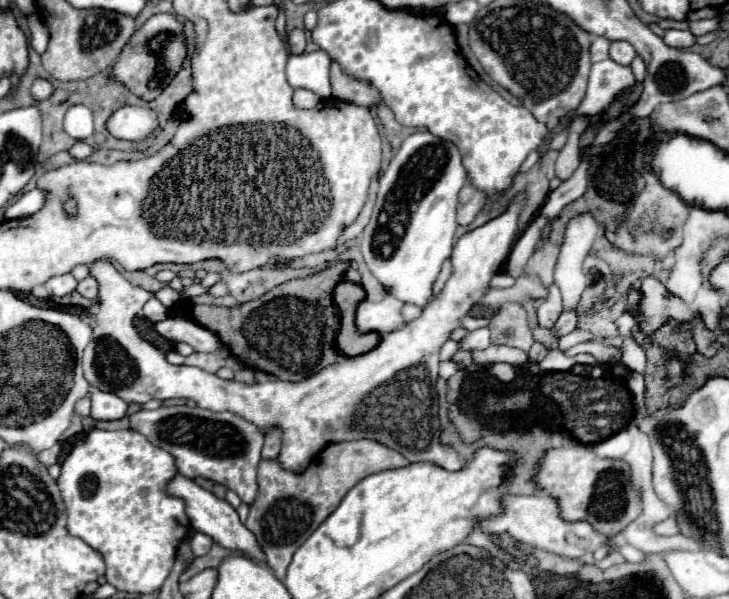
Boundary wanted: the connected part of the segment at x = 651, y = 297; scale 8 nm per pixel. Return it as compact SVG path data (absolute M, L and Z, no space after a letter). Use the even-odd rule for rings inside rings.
M654 277L642 279L640 293L642 293L642 299L638 303L638 313L634 317L646 339L646 347L652 343L650 337L668 321L692 323L692 335L694 335L696 345L700 347L704 343L706 329L702 321L688 309L688 305L680 297L676 295L666 297L666 287L660 281L656 281Z

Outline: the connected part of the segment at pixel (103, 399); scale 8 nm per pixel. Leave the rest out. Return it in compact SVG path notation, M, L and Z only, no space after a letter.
M92 391L92 411L90 417L96 421L112 421L112 419L122 419L128 411L128 403L122 401L114 393L104 393L104 391Z

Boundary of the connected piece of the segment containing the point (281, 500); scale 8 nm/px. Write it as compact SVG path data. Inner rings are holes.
M374 439L330 443L300 475L282 469L272 459L262 459L258 465L258 499L250 507L246 527L254 533L258 545L262 547L262 553L266 555L266 563L272 573L280 581L284 579L286 567L292 561L294 551L340 505L344 495L356 483L360 483L366 475L374 475L386 469L400 469L406 465L410 465L410 461L404 455L398 455L398 451L382 443L374 443ZM286 527L292 527L294 531L284 531Z

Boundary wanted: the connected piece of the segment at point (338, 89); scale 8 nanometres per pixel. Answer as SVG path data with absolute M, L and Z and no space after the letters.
M332 63L330 67L330 85L332 85L332 97L340 101L348 101L362 107L374 107L382 101L380 93L374 87L344 75L338 63Z

